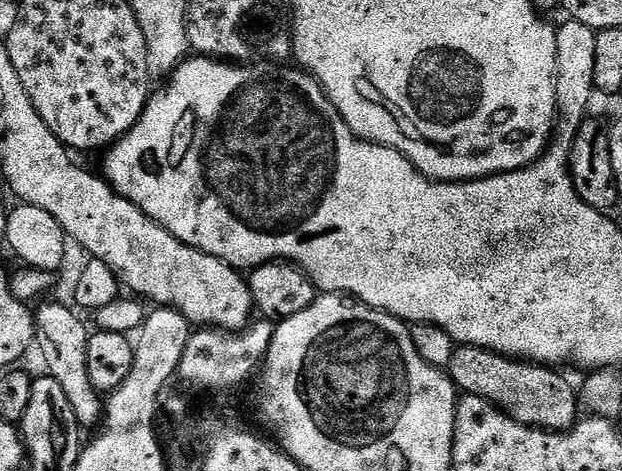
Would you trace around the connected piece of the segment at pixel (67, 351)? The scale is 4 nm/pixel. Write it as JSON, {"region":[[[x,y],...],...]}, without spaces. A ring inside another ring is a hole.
{"region":[[[40,302],[39,311],[34,312],[37,332],[37,351],[43,354],[43,363],[47,366],[46,374],[65,389],[65,397],[69,397],[69,405],[75,411],[75,419],[80,428],[87,429],[100,422],[101,395],[91,387],[89,373],[85,369],[85,349],[89,328],[74,315],[76,312],[63,303]]]}

